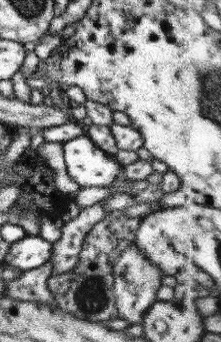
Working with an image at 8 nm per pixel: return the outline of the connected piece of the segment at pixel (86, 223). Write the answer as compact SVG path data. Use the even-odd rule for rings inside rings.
M106 201L82 208L77 217L63 224L62 235L53 244L49 259L52 263L52 276L60 275L74 267L81 253L84 237L96 222L109 213L104 209L104 202Z

